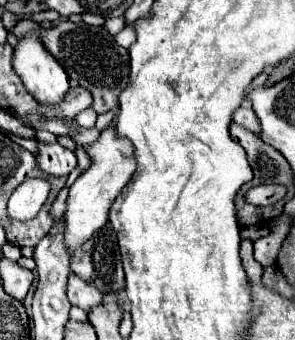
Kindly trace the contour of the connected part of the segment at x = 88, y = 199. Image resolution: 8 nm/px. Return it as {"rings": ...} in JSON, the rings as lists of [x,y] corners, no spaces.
{"rings":[[[112,126],[102,130],[100,138],[88,146],[88,156],[92,160],[92,166],[70,186],[66,200],[64,244],[70,256],[76,256],[78,248],[90,240],[94,232],[102,230],[108,224],[108,214],[116,196],[122,192],[122,188],[132,178],[132,172],[136,170],[136,160],[132,160],[132,144],[128,144],[128,140],[120,140]]]}

